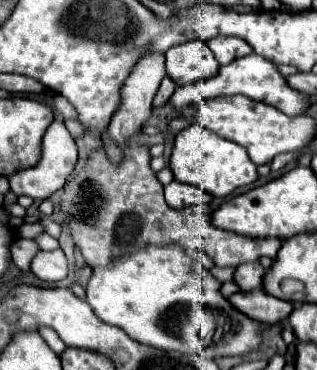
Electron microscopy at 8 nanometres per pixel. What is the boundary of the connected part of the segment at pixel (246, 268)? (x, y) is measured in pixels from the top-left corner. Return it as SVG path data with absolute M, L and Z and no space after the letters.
M247 262L235 268L235 276L233 282L239 286L239 290L247 292L247 290L255 290L261 286L261 278L263 278L265 270L261 268L259 262Z

